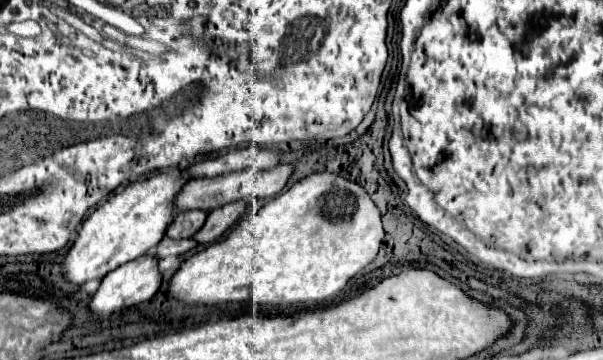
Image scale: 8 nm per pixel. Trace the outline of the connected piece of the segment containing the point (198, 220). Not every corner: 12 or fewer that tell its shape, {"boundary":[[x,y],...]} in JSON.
{"boundary":[[204,210],[178,212],[166,236],[192,238],[206,222]]}

